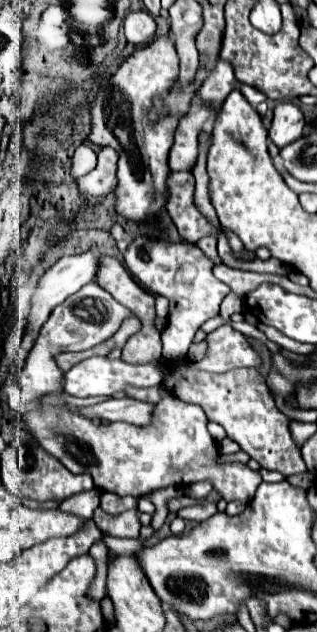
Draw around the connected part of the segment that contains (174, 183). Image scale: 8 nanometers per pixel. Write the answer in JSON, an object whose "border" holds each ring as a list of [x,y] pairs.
{"border":[[[169,173],[167,177],[167,211],[179,231],[179,235],[191,243],[213,231],[207,219],[193,205],[195,179],[191,173]]]}

